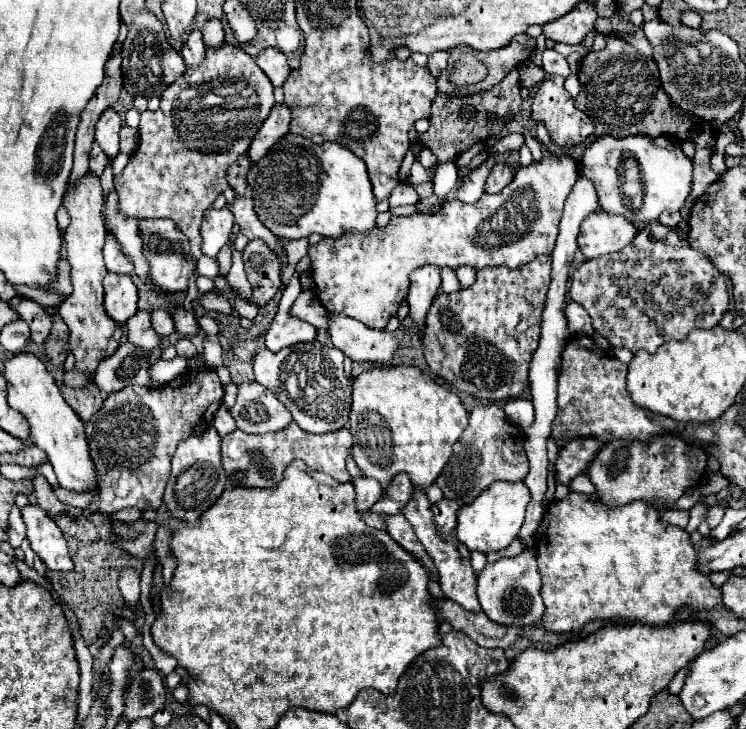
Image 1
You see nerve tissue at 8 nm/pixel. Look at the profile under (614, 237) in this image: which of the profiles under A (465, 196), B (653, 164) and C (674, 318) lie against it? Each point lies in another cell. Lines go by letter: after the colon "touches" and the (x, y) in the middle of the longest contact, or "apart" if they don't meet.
A: apart
B: touches (622, 215)
C: touches (618, 250)

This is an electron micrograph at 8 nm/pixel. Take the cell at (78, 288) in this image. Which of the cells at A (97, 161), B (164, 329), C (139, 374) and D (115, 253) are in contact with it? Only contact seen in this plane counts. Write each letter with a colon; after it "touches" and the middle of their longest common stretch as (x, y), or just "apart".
A: touches (94, 173)
B: apart
C: touches (106, 358)
D: touches (102, 252)

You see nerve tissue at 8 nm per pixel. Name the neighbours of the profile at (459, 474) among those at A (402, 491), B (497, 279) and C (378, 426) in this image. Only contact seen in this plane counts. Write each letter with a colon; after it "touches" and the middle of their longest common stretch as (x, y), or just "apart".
A: apart
B: touches (491, 403)
C: touches (453, 445)

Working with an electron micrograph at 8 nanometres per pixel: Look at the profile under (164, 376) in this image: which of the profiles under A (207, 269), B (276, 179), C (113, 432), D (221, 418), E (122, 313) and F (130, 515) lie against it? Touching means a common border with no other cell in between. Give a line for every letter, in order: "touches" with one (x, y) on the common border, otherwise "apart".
A: apart
B: apart
C: touches (176, 376)
D: apart
E: apart
F: apart

